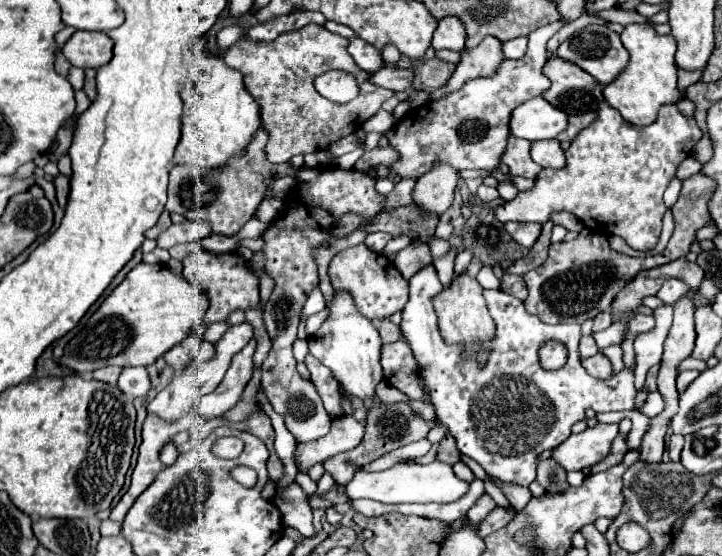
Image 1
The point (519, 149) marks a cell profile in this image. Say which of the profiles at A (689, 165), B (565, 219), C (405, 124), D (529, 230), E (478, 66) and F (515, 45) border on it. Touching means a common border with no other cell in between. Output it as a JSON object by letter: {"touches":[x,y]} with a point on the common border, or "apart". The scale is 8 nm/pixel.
{"A":"apart","B":"apart","C":{"touches":[505,148]},"D":"apart","E":"apart","F":"apart"}

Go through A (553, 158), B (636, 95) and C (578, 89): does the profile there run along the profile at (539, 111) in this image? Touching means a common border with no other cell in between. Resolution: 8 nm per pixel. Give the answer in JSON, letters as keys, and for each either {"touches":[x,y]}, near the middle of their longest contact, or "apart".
{"A":{"touches":[544,139]},"B":"apart","C":{"touches":[554,106]}}

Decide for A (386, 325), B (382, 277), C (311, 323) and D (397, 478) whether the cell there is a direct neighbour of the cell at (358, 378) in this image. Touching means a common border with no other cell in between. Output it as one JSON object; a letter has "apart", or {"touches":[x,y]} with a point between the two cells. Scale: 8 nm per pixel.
{"A":{"touches":[378,333]},"B":{"touches":[356,304]},"C":{"touches":[321,323]},"D":"apart"}

